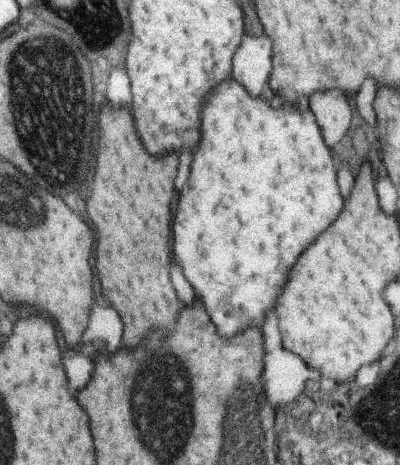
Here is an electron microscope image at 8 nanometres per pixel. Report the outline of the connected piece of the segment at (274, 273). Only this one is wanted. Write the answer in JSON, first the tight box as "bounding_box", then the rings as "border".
{"bounding_box":[174,80,343,339],"border":[[[234,80],[214,92],[214,100],[206,108],[206,140],[194,152],[190,184],[182,190],[182,204],[178,204],[174,258],[196,296],[206,304],[206,312],[214,316],[220,336],[232,339],[252,327],[261,330],[298,256],[338,218],[343,210],[343,196],[338,190],[334,167],[332,154],[310,110],[272,110],[268,102],[252,98]]]}

